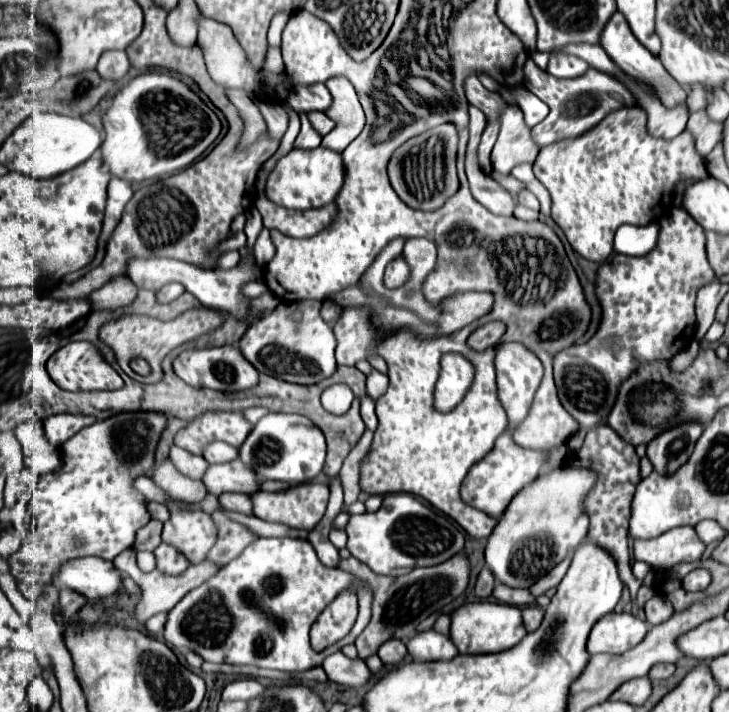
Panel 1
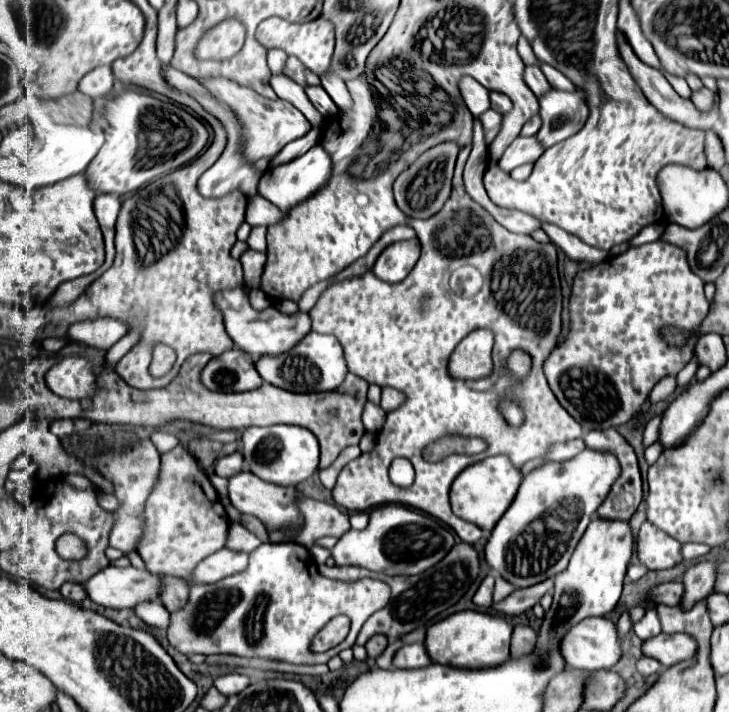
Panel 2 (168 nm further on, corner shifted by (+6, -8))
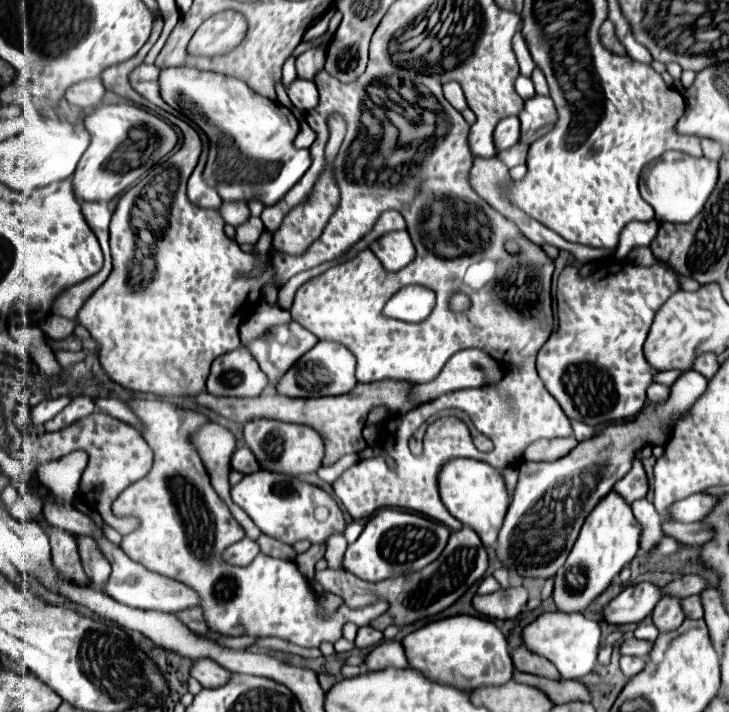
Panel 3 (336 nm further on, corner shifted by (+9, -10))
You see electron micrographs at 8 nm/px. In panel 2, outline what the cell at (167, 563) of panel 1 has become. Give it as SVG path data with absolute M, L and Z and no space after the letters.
M160 576L160 600L166 606L168 612L180 610L188 600L188 584L182 578L172 576Z

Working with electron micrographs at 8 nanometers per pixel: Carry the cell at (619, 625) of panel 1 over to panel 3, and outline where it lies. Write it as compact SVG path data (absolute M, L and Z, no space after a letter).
M545 612L537 616L531 624L527 624L521 632L523 646L539 656L545 656L561 674L561 678L581 678L589 674L595 666L599 644L601 644L601 628L597 620L585 618L583 614L565 614L565 612Z

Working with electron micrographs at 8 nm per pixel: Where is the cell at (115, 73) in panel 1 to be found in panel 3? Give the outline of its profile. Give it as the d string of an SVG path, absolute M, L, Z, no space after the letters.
M93 78L93 80L73 84L65 92L65 100L73 106L79 106L79 108L95 108L101 102L103 94L105 94L105 88L103 88L101 80Z

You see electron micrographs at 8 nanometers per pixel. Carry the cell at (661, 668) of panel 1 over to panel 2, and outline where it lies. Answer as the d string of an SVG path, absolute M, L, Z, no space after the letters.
M644 656L642 660L638 660L638 672L640 672L642 676L652 676L652 674L662 672L662 666L660 666L656 660Z

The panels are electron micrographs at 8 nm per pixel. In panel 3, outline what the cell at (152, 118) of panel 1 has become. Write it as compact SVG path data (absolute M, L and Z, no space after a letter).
M131 102L103 104L85 116L83 124L91 136L91 144L73 174L73 192L79 202L109 202L135 184L151 166L167 160L179 144L179 134L171 124Z

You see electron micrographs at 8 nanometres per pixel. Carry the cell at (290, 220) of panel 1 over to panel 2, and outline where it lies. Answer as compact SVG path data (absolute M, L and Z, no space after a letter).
M250 196L248 198L248 206L246 206L246 222L250 226L274 226L278 222L282 222L286 216L286 212L278 210L276 206L272 206L266 198L262 196Z

